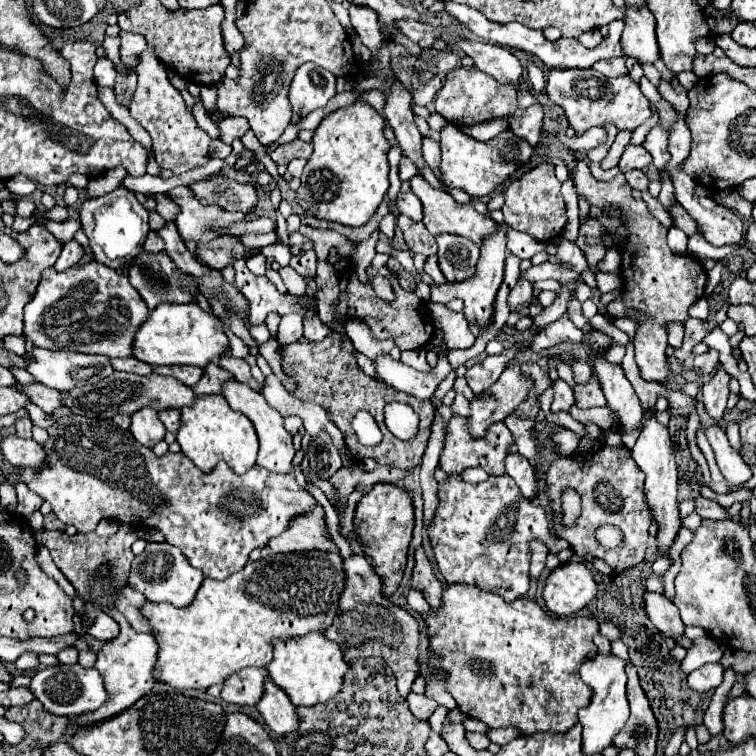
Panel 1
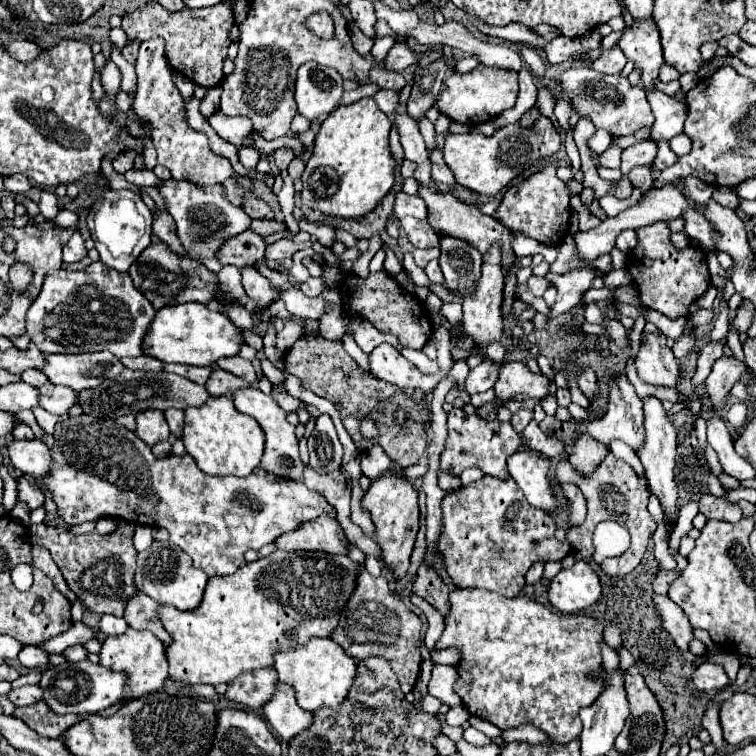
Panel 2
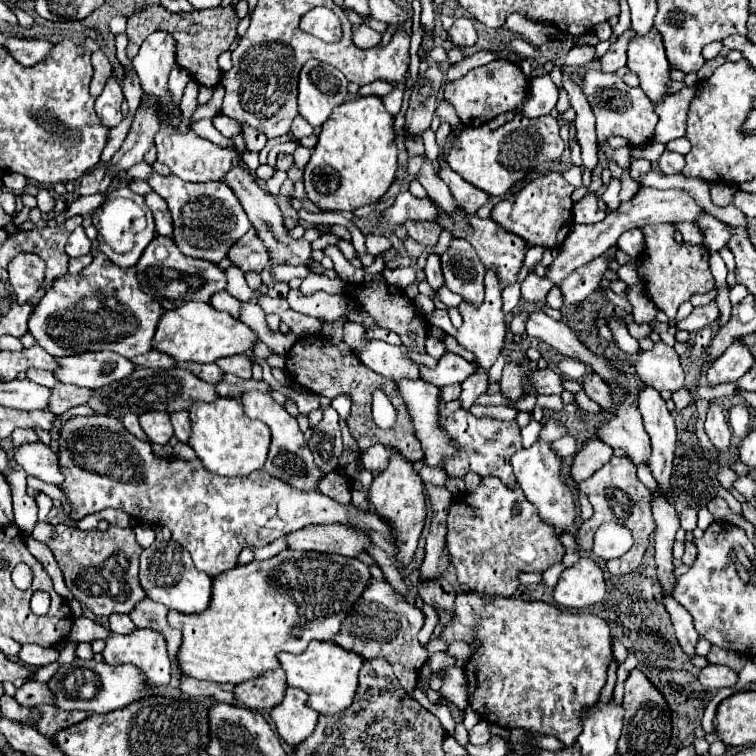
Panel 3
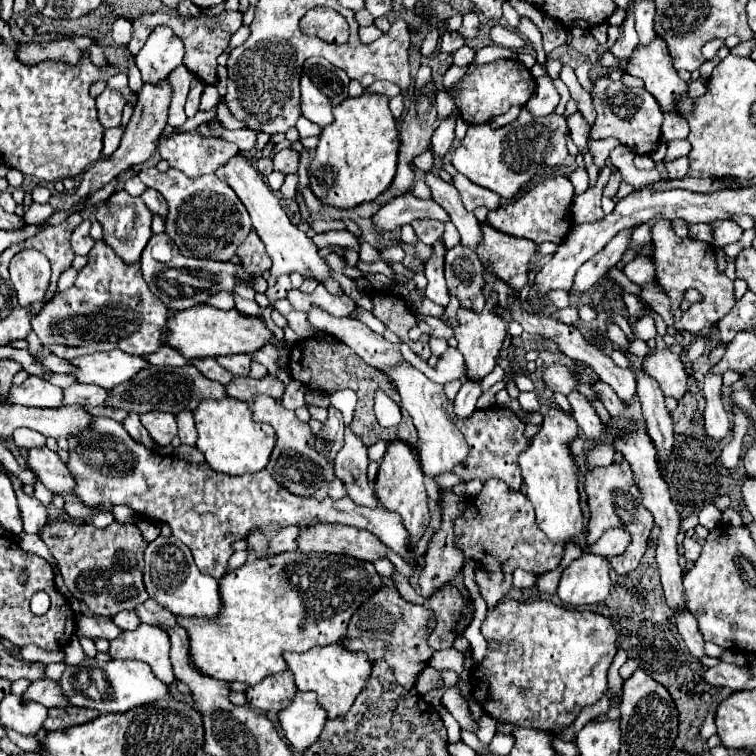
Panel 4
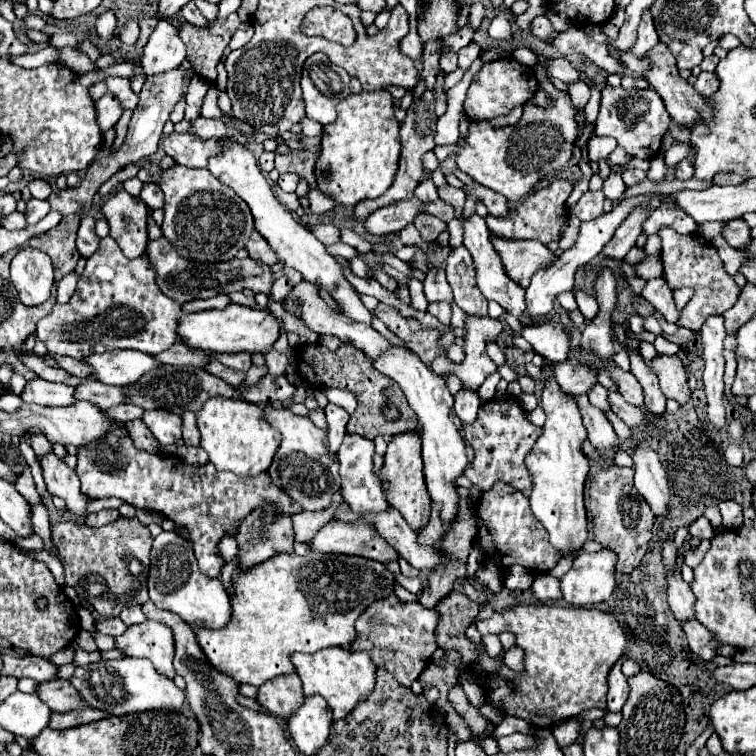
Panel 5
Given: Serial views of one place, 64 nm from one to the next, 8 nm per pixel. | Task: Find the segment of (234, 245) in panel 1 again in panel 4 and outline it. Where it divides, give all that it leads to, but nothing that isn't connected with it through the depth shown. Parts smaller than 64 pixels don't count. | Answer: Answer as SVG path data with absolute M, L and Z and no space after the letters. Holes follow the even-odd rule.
M254 230L246 236L246 242L242 242L242 246L238 246L236 256L240 258L242 268L246 268L246 272L252 272L252 274L262 274L272 264L270 256L266 254L266 250L262 246L262 240L258 238L258 234Z

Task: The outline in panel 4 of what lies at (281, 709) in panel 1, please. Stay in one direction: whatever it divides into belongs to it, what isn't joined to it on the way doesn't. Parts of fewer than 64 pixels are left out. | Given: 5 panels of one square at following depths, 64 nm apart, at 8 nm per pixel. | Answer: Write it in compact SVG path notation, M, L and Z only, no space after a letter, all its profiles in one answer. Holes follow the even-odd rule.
M298 690L290 706L278 712L278 722L280 722L282 734L292 744L292 748L296 752L302 752L314 740L318 740L326 722L326 712L316 704L314 692Z

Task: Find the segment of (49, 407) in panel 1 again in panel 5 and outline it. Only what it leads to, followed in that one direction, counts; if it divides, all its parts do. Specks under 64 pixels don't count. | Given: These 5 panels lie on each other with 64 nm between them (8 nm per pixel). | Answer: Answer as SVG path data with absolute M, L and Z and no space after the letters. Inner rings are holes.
M84 380L82 384L78 384L74 388L74 398L76 400L86 400L90 404L96 404L102 410L124 402L122 386L106 386L106 384L96 382L96 380L94 382L92 380Z

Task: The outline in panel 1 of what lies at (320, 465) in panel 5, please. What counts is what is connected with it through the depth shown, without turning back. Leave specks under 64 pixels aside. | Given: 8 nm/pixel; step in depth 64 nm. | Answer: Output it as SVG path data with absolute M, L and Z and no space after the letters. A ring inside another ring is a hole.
M228 380L222 384L222 396L226 398L228 406L242 412L244 416L250 418L254 424L254 430L258 434L258 466L270 470L270 472L292 472L292 460L294 460L294 446L292 446L292 436L284 428L284 418L280 412L276 412L260 392L252 390L250 386L238 382L238 380Z

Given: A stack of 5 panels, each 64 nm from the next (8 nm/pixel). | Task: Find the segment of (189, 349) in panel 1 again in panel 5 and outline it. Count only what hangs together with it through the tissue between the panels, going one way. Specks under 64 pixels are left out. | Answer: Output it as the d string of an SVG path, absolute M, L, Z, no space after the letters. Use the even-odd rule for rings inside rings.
M230 304L224 310L202 310L192 314L182 314L178 320L178 336L180 340L202 352L268 352L278 338L280 322L268 310L252 310L246 306Z

